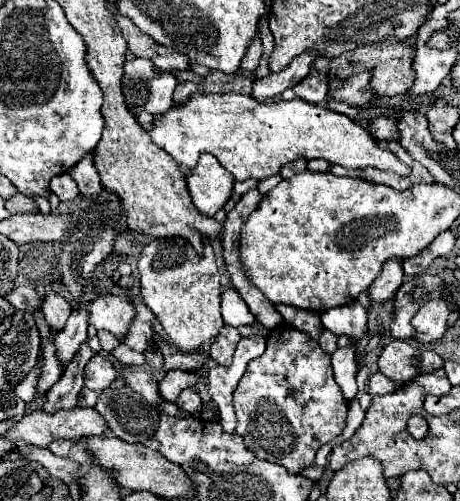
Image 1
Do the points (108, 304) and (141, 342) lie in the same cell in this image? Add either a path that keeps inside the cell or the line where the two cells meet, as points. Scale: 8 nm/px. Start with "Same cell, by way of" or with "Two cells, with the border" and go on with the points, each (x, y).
Two cells, with the border (123, 342), (124, 338), (127, 338), (129, 327), (136, 315), (136, 309), (132, 304), (132, 300)

